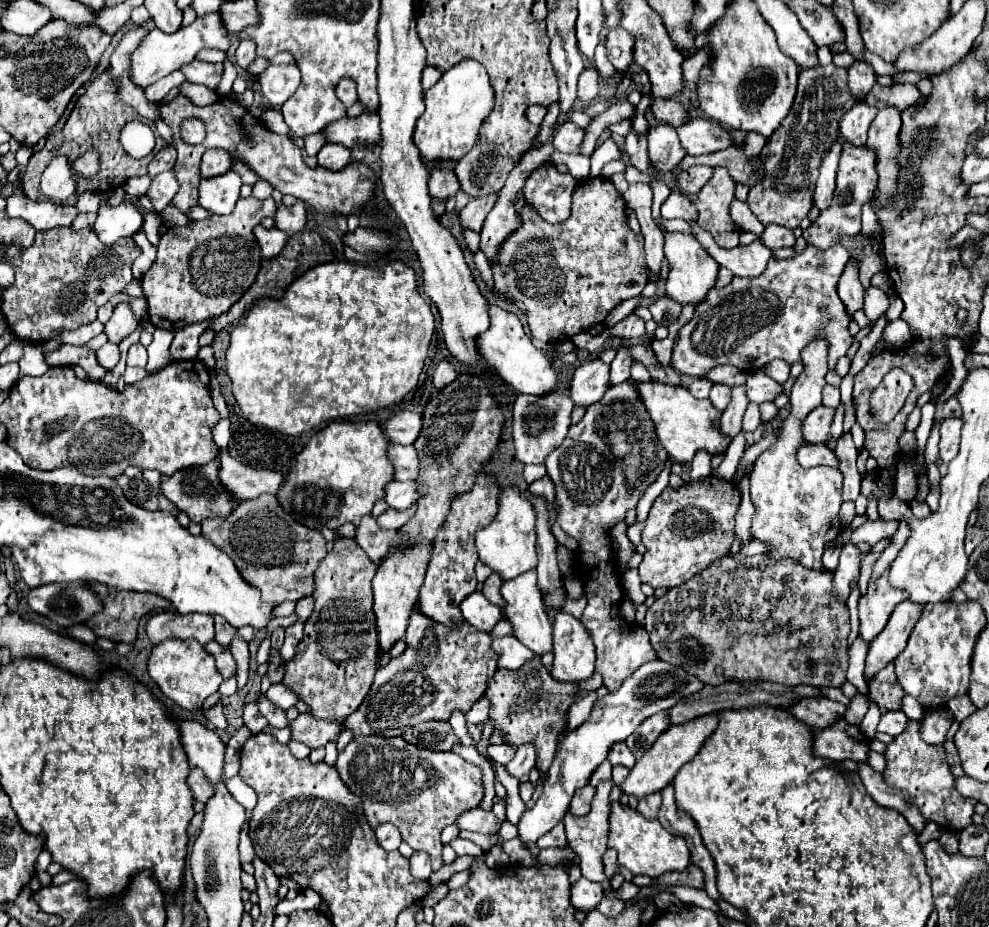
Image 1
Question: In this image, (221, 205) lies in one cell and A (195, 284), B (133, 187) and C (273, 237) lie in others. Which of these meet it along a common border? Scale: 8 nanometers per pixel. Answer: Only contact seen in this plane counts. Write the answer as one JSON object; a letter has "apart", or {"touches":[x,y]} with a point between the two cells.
{"A":{"touches":[230,212]},"B":"apart","C":"apart"}

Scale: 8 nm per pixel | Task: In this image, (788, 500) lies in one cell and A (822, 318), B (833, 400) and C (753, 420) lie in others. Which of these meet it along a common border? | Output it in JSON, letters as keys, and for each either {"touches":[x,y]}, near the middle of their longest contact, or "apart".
{"A":{"touches":[826,360]},"B":{"touches":[821,393]},"C":"apart"}

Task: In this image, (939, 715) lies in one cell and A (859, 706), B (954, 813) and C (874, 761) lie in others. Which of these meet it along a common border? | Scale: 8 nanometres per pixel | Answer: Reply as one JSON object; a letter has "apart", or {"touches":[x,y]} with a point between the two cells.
{"A":"apart","B":{"touches":[924,740]},"C":"apart"}

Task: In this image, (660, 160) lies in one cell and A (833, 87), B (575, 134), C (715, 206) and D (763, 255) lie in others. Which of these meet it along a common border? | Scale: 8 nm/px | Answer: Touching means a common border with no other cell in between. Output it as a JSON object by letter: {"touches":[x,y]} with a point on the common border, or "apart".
{"A":"apart","B":"apart","C":"apart","D":"apart"}

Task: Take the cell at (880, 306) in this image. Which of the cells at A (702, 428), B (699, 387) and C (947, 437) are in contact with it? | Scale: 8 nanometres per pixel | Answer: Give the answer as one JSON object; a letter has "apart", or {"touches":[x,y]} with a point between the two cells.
{"A":"apart","B":"apart","C":"apart"}

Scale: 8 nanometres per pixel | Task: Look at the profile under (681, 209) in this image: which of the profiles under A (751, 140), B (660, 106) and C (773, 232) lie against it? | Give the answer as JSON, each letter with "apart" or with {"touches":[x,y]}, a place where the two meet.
{"A":"apart","B":"apart","C":"apart"}

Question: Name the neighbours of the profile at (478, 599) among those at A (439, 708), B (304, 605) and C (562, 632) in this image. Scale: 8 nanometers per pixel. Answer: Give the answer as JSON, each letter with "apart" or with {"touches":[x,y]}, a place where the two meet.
{"A":{"touches":[475,627]},"B":"apart","C":"apart"}

